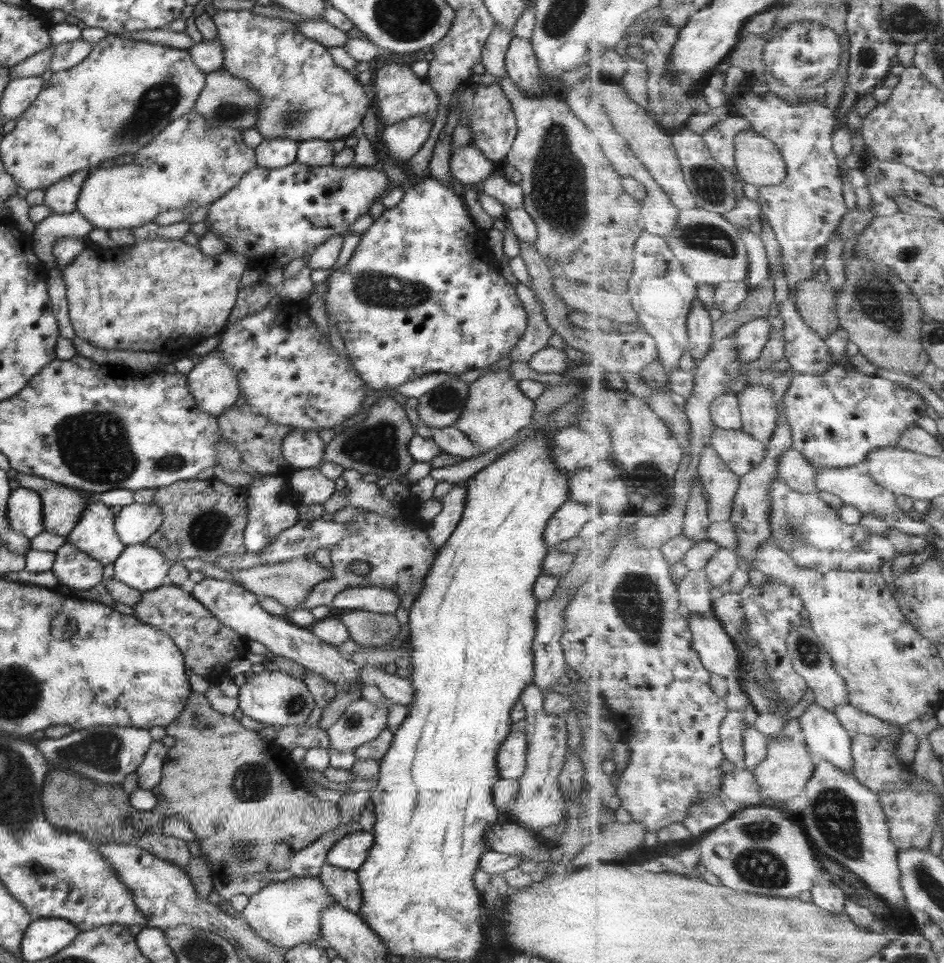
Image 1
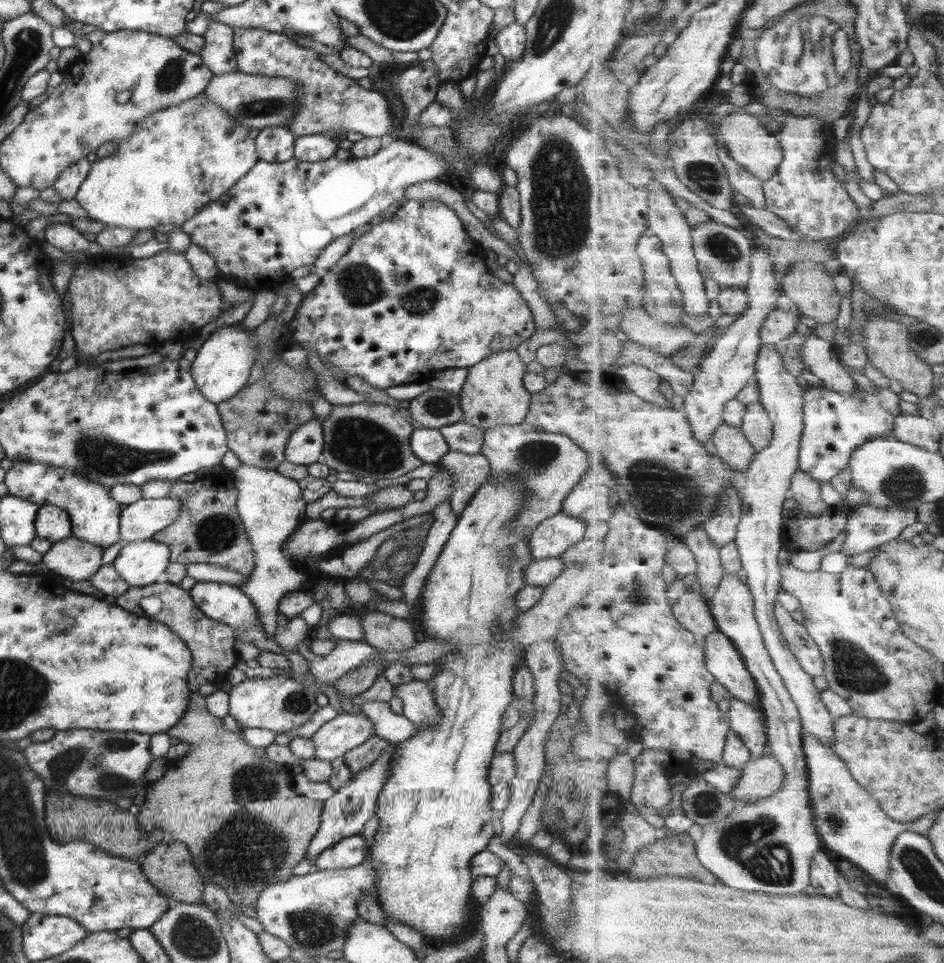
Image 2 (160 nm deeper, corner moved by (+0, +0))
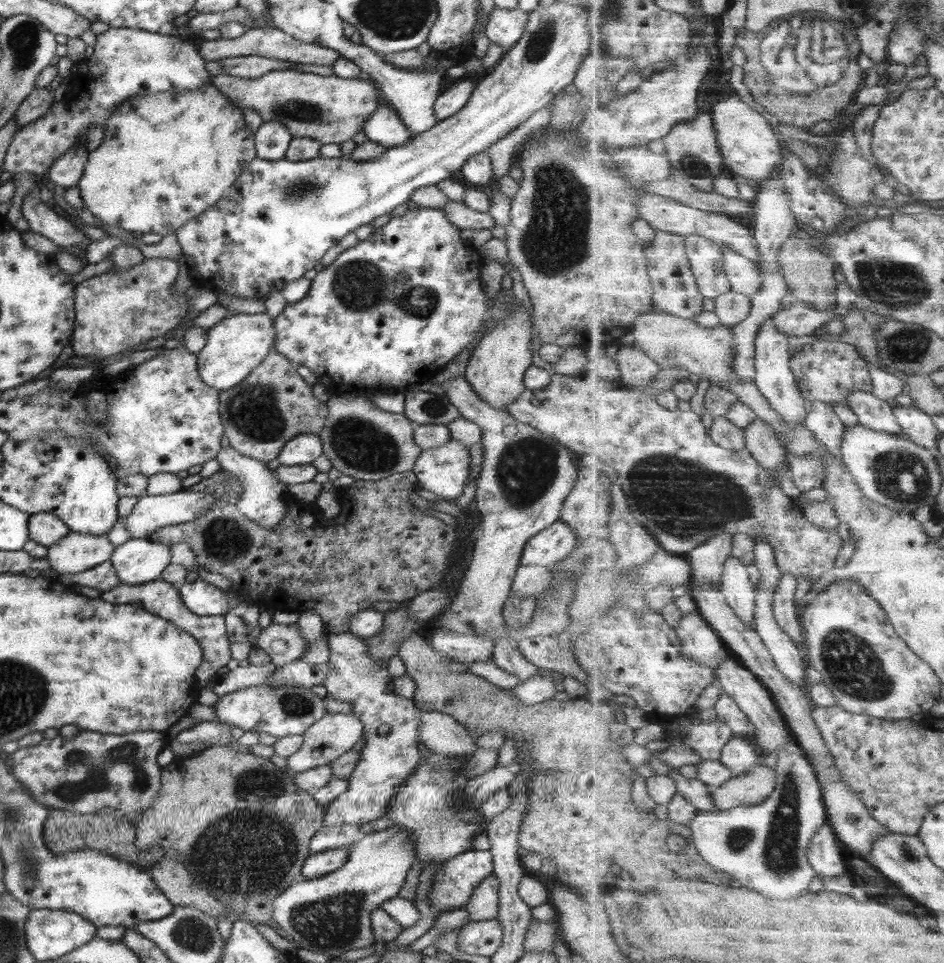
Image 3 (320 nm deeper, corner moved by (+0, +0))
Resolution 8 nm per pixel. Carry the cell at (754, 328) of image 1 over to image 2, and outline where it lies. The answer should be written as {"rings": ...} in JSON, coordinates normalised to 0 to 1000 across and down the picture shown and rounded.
{"rings":[[[839,319],[835,324],[823,321],[819,323],[806,340],[807,357],[820,358],[832,351],[836,351],[842,345],[844,336],[849,334],[846,326],[849,325],[843,319]]]}

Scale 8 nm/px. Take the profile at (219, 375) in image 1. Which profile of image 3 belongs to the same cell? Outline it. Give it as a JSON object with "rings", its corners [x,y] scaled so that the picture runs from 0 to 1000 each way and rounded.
{"rings":[[[240,326],[233,334],[218,342],[218,356],[208,368],[211,393],[228,405],[240,405],[255,397],[286,364],[290,356],[288,331],[278,326]]]}

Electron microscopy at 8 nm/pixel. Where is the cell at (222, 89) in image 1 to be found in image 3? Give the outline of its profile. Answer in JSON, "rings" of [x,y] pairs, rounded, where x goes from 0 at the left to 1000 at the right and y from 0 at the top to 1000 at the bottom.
{"rings":[[[287,73],[271,82],[256,82],[239,78],[234,75],[224,80],[224,87],[234,94],[250,111],[268,112],[279,126],[293,126],[298,128],[309,143],[329,143],[341,150],[361,150],[374,143],[374,139],[382,137],[397,114],[400,113],[401,96],[389,83],[359,81],[355,78],[339,79],[332,76],[322,76],[308,73]]]}

